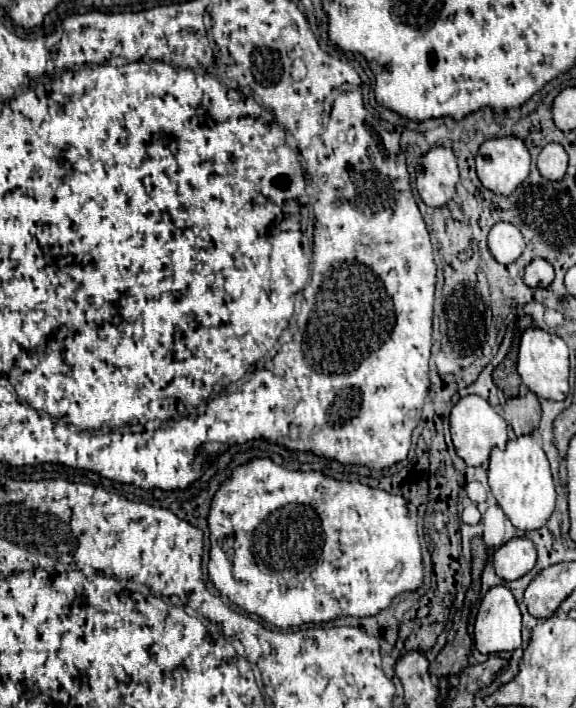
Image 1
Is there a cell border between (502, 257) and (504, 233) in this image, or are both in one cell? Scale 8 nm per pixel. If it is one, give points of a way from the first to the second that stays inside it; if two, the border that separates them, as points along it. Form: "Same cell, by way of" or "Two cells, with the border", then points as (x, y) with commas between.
Same cell, by way of (506, 245)

